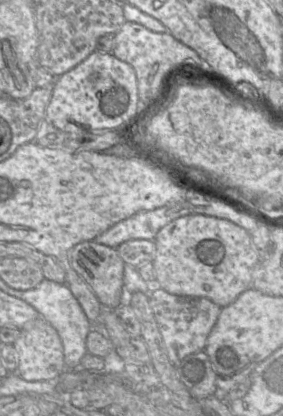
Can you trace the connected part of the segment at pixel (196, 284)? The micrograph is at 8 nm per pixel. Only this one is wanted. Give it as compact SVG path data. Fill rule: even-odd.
M212 216L179 217L160 229L153 241L156 254L152 263L161 289L177 296L208 298L221 308L251 287L260 263L248 231Z

